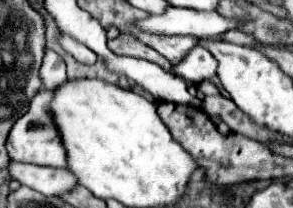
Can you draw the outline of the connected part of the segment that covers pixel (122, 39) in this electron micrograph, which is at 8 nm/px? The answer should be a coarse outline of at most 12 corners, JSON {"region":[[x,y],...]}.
{"region":[[121,33],[107,45],[117,55],[147,59],[165,71],[171,65],[163,55],[133,35]]}

